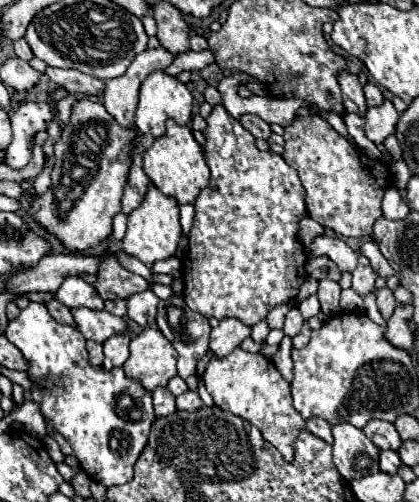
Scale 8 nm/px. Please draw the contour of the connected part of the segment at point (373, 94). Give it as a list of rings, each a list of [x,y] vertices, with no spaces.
[[[371,83],[365,85],[365,99],[367,99],[367,107],[377,107],[383,103],[383,95],[381,95],[379,87],[371,85]]]

